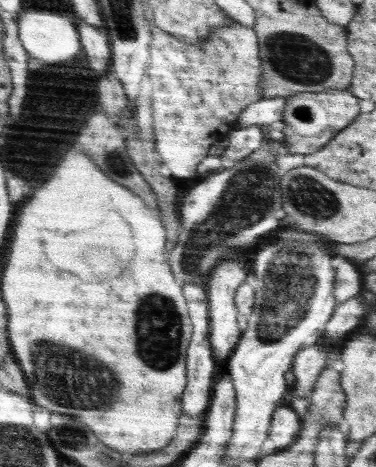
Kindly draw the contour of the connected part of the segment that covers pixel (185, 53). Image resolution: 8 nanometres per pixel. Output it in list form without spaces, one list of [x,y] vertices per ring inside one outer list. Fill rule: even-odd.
[[[231,20],[228,27],[218,27],[208,34],[208,40],[198,46],[202,54],[194,54],[192,46],[180,42],[176,36],[162,32],[151,24],[150,34],[150,66],[145,70],[145,76],[152,84],[152,118],[154,126],[154,144],[156,151],[162,157],[161,165],[170,169],[174,180],[188,180],[198,176],[196,168],[208,155],[210,146],[227,138],[236,125],[238,114],[253,102],[262,98],[260,90],[260,46],[257,34],[252,27]]]

